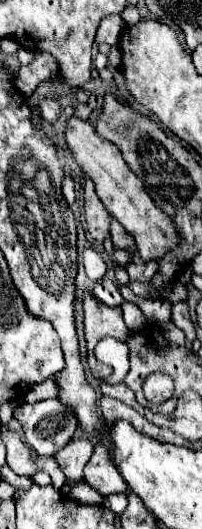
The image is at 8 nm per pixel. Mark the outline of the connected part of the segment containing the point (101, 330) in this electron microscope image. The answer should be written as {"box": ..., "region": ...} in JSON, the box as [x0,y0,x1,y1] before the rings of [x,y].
{"box":[83,293,129,379],"region":[[[91,293],[83,295],[83,325],[85,325],[85,341],[87,341],[87,363],[95,379],[107,379],[111,375],[111,367],[103,365],[95,359],[95,345],[105,337],[111,335],[117,341],[129,339],[129,329],[123,323],[121,307],[107,307]]]}

